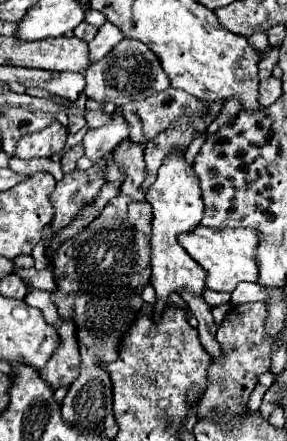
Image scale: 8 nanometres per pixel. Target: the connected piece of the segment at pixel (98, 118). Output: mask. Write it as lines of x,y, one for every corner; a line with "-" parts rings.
86,109
84,117
86,117
88,127
100,127
100,125
104,125
104,121
108,121
110,115
106,115
102,111
90,111
90,109

